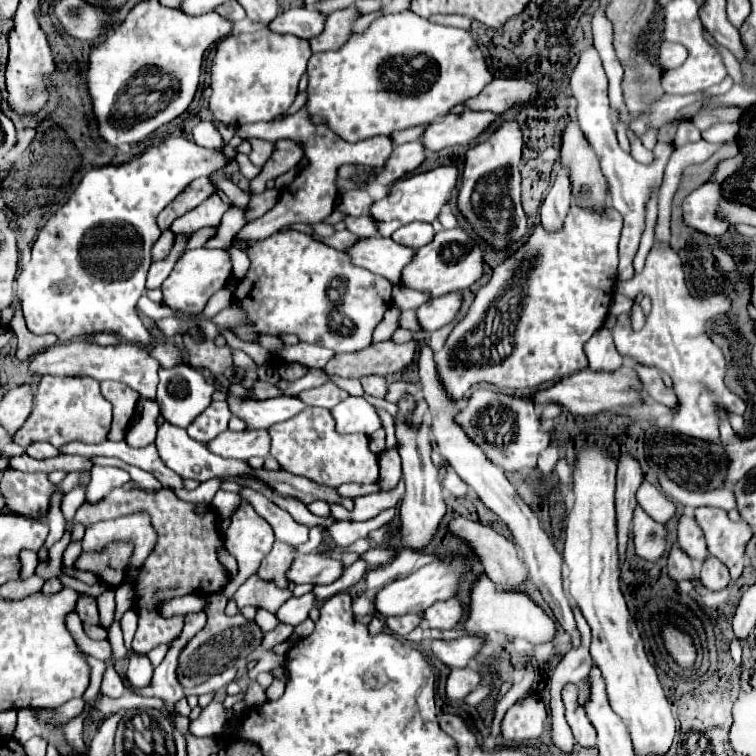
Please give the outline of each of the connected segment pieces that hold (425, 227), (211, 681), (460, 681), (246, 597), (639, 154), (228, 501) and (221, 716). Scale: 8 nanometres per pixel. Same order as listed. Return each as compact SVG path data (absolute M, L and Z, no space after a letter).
M418 222L406 224L406 226L402 226L400 230L396 230L392 234L394 242L400 242L400 244L416 248L416 250L422 248L422 246L426 246L426 244L430 244L432 238L434 238L432 224L418 224Z
M236 667L227 668L224 672L220 674L215 674L208 678L208 682L200 685L200 688L187 689L185 690L185 697L191 695L191 691L194 695L200 696L209 692L217 692L220 688L228 686L236 677L237 669Z
M472 668L452 670L446 682L446 694L450 700L464 700L482 680L482 674Z
M260 576L248 578L234 594L238 608L258 606L272 614L276 614L278 608L282 606L282 602L286 602L288 598L290 598L290 588L278 588L274 582L262 580Z
M628 130L628 138L630 138L632 157L642 164L652 164L654 161L653 153L643 146L640 138L638 138L633 132L630 132L630 130Z
M220 490L214 500L212 500L212 508L214 512L218 514L224 514L224 516L232 516L236 512L236 508L240 506L240 496L238 494L232 494L232 492L226 492L226 490Z
M212 700L208 708L204 708L200 716L190 722L190 732L194 736L222 736L222 728L224 724L228 724L232 716L234 716L232 710L224 710L220 702Z

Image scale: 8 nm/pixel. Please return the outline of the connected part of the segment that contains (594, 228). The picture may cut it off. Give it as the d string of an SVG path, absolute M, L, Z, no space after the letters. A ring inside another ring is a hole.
M572 206L560 230L546 232L542 224L538 224L526 244L518 248L518 258L514 258L512 252L492 270L490 282L478 290L468 314L448 336L446 346L434 354L442 386L446 386L446 392L454 402L458 402L474 384L480 382L508 390L536 388L544 382L570 376L588 366L584 344L596 330L602 328L612 302L618 268L620 228L622 216L612 206L602 210ZM512 286L524 288L522 308L518 310L518 324L514 330L512 354L490 366L464 368L454 364L454 350L462 346L466 336L470 336L478 324L484 322L496 298L506 294L506 290Z

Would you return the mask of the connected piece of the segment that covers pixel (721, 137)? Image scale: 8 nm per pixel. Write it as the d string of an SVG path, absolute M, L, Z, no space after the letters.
M726 122L726 124L714 124L710 126L708 130L702 132L702 138L706 142L712 142L712 144L720 144L720 142L726 142L726 140L732 140L738 132L738 124L736 122Z

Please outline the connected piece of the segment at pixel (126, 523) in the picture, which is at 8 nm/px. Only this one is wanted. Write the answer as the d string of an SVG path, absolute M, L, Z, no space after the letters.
M138 512L138 514L114 518L114 520L96 522L94 526L86 528L82 548L98 550L114 540L132 540L134 542L134 546L136 546L134 558L128 560L126 569L128 572L138 568L156 544L156 530L154 530L154 526L150 526L150 516L146 512Z

